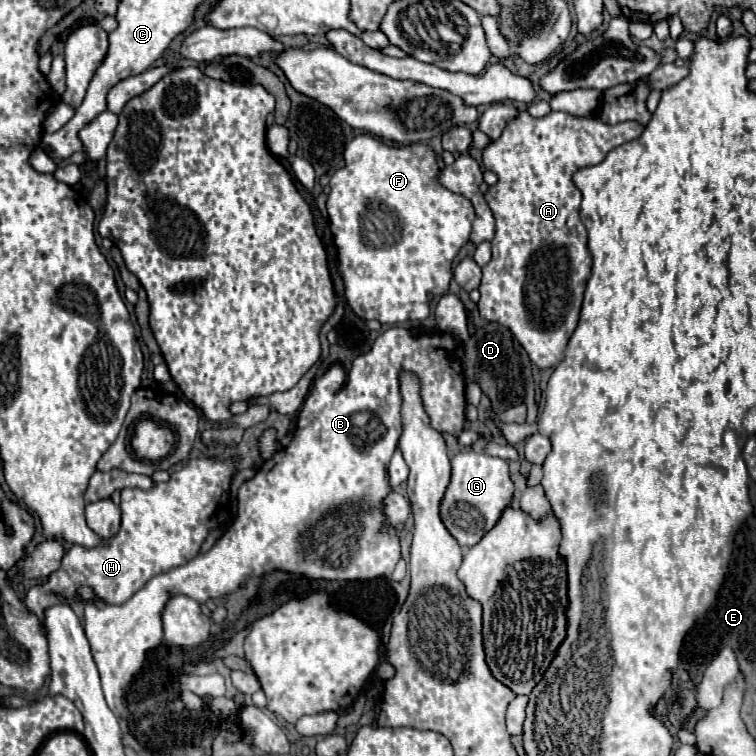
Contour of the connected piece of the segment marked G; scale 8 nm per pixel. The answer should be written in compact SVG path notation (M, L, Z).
M463 449L451 459L451 469L451 483L441 503L441 519L461 547L473 547L495 527L501 513L513 501L515 487L509 477L509 463L499 457Z

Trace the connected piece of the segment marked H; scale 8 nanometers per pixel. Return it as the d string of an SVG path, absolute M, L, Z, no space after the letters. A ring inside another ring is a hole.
M211 457L191 459L181 471L173 473L169 483L157 483L151 491L123 489L121 491L121 529L115 537L95 549L71 547L61 561L61 567L41 585L35 585L23 597L27 609L39 617L45 631L45 609L57 603L73 605L79 597L79 587L89 585L95 597L107 605L123 605L131 599L153 575L161 569L185 565L197 553L209 531L209 517L217 509L219 497L229 489L233 465Z

